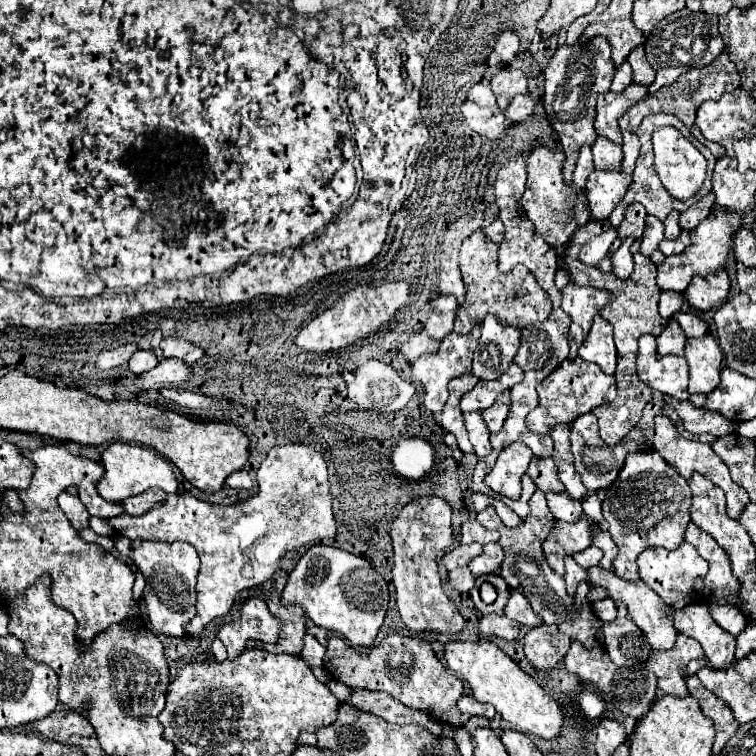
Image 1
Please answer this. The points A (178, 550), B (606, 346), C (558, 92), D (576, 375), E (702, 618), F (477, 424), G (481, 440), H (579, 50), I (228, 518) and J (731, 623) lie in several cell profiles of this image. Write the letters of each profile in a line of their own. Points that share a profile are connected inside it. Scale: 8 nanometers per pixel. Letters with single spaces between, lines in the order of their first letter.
A
B
C H
D
E
F G
I
J

